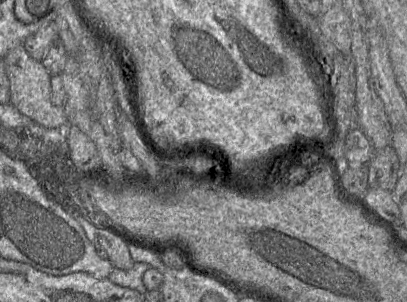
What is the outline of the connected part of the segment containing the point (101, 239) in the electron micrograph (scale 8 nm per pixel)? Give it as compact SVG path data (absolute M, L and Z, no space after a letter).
M77 217L76 220L103 259L108 259L114 268L128 270L134 265L129 246L109 231L96 227L91 220Z

